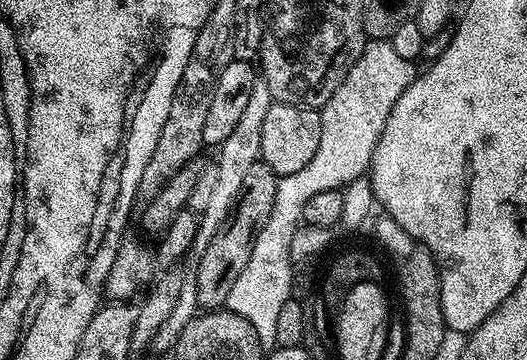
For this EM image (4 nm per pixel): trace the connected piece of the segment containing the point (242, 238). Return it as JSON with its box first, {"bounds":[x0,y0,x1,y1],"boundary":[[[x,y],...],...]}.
{"bounds":[198,159,278,311],"boundary":[[[261,159],[252,163],[252,168],[244,174],[232,211],[220,231],[212,235],[212,243],[208,243],[208,251],[204,251],[204,259],[198,268],[198,303],[203,310],[213,311],[225,306],[228,291],[232,291],[240,271],[244,271],[248,264],[248,255],[252,255],[252,243],[268,219],[272,203],[276,203],[278,179]]]}

